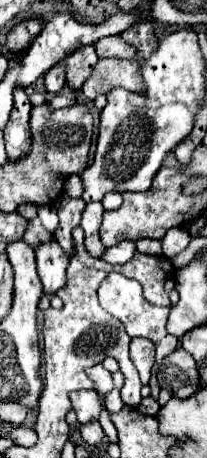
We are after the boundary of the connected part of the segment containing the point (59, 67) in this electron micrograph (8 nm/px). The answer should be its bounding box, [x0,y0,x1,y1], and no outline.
[45,64,65,92]

